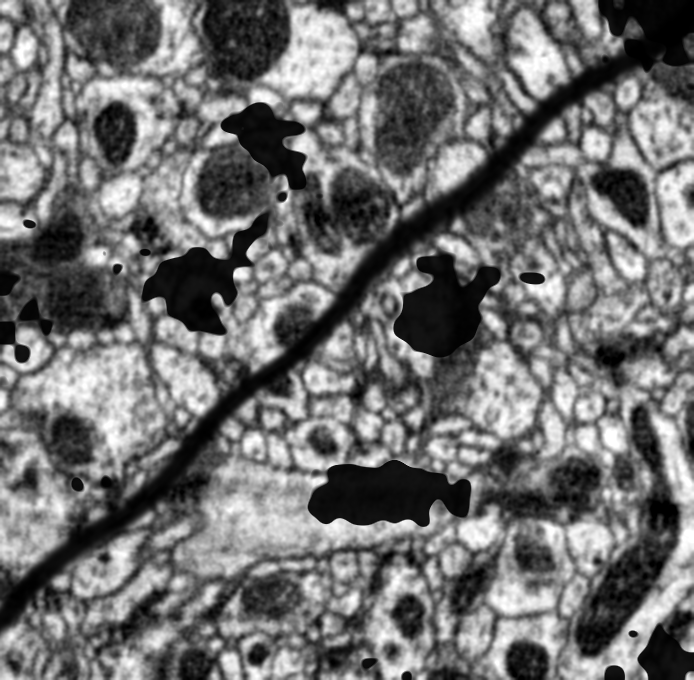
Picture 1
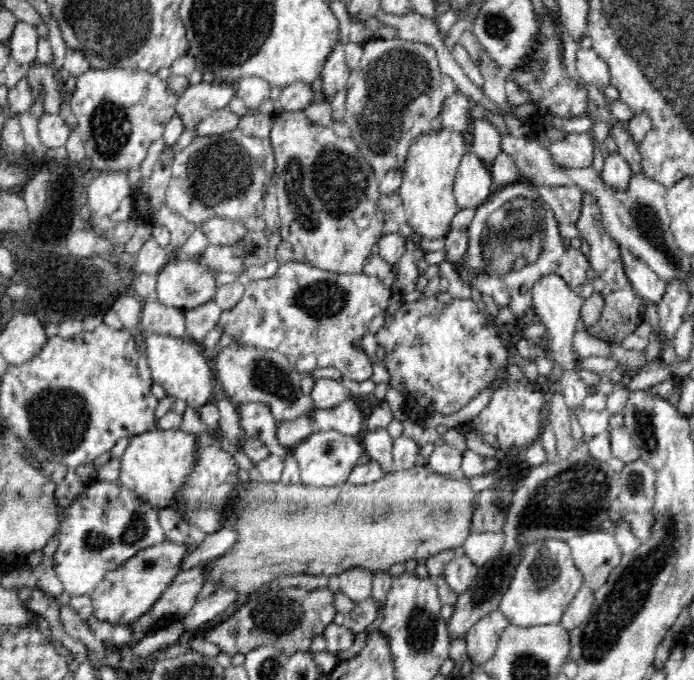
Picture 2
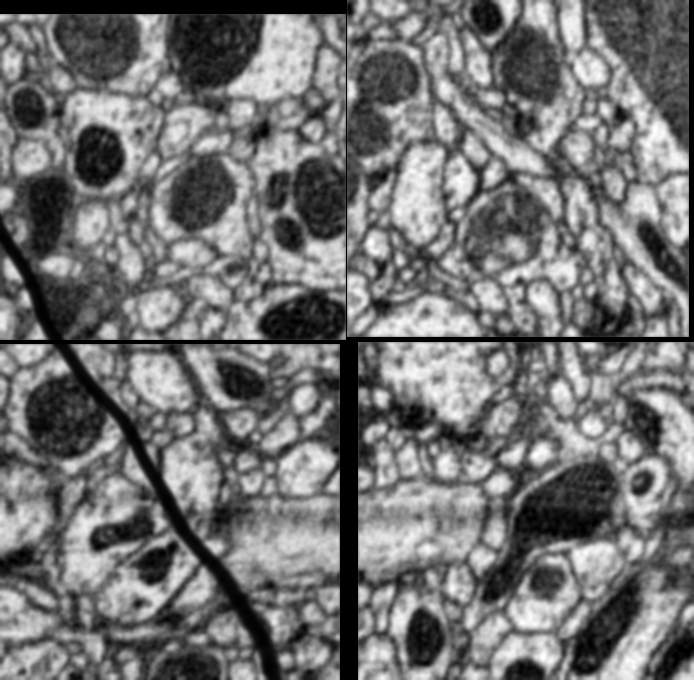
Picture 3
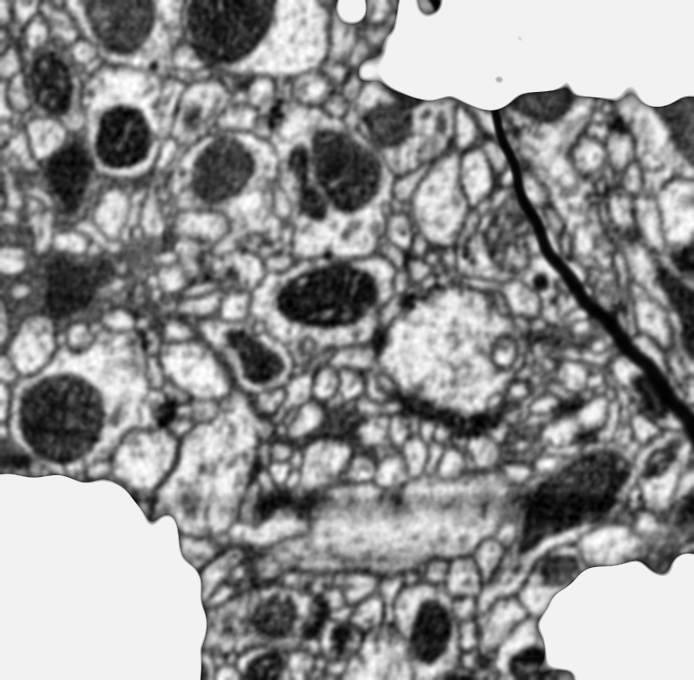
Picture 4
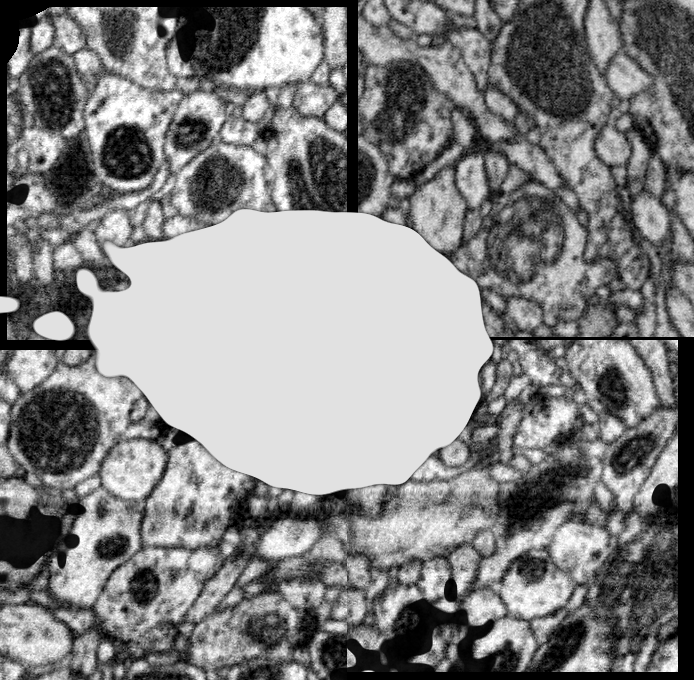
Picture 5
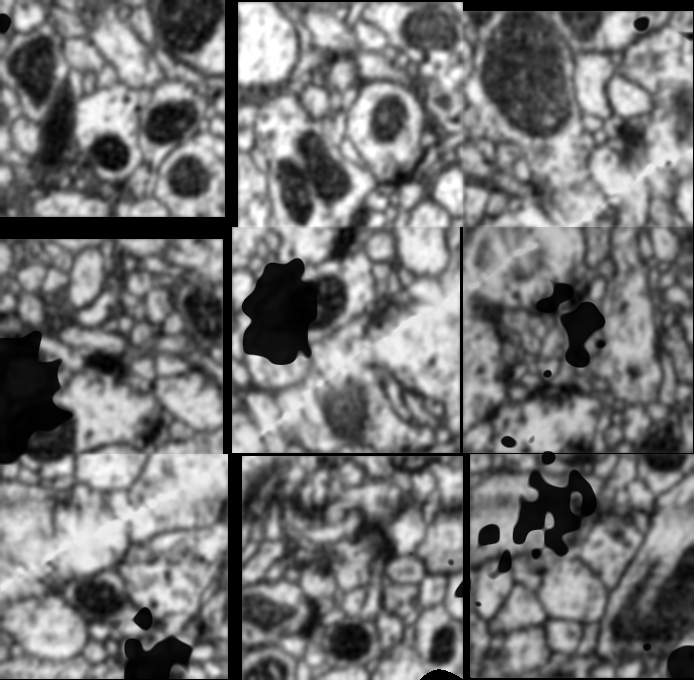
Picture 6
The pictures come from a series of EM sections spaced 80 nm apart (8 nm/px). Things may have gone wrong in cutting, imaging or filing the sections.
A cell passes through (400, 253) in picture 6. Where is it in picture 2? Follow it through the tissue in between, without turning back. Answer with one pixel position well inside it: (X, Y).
(429, 173)

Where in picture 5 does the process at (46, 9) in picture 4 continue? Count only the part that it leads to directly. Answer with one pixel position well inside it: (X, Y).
(69, 36)

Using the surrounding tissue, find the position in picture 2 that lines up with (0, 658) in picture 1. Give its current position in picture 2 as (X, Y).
(17, 679)

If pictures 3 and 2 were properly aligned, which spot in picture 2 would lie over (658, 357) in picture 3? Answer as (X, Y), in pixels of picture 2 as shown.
(650, 354)

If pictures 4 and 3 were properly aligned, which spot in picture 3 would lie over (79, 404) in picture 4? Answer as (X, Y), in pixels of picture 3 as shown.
(85, 401)

